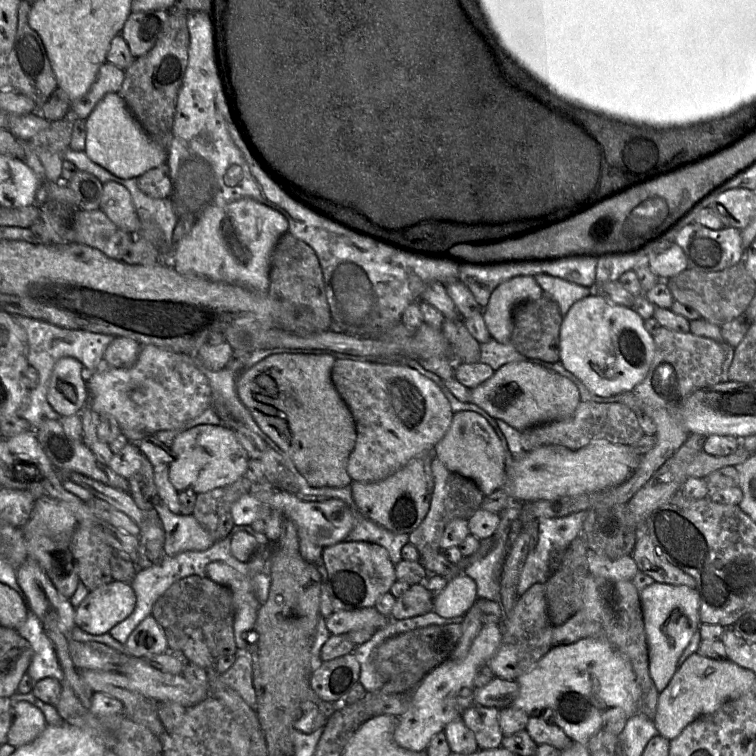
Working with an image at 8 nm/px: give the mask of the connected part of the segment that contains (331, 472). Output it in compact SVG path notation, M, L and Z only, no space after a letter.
M273 354L265 357L245 372L240 373L236 380L237 395L250 412L254 421L259 428L289 456L299 473L312 487L345 487L351 485L353 481L347 474L346 464L348 456L352 452L356 442L355 422L348 406L336 391L331 380L331 370L335 360L334 357L327 354Z

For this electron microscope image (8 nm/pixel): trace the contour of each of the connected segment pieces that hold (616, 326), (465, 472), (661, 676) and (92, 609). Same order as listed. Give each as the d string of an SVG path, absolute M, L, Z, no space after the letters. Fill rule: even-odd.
M589 294L588 296L576 301L562 318L559 331L559 354L561 364L567 371L572 373L592 394L596 396L608 397L620 394L622 392L631 392L633 388L645 378L654 354L653 337L644 329L642 321L643 319L641 319L635 312L625 305L614 304L601 296Z
M463 410L453 414L448 430L433 449L433 456L449 471L473 480L484 496L505 485L506 464L501 441L487 420L476 412Z
M655 582L639 593L648 645L649 674L662 692L678 669L678 660L700 626L699 594L695 588Z
M112 580L89 591L75 608L76 626L94 635L108 633L133 612L135 604L136 596L130 584Z

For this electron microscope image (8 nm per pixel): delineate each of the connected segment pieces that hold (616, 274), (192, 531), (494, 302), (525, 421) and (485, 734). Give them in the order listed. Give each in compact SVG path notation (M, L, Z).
M641 249L626 254L605 254L596 256L595 284L618 280L626 271L633 270L635 264L647 264L647 256L640 257Z
M158 494L153 498L153 506L164 530L165 556L190 550L206 550L216 542L193 515L173 513Z
M532 276L514 277L498 285L483 308L483 320L490 337L499 343L510 343L514 308L543 293Z
M520 361L504 364L489 379L470 389L469 402L523 432L539 424L569 418L580 403L580 396L568 378L538 364Z
M472 704L461 719L476 739L479 750L494 749L501 746L504 737L498 722L499 709Z

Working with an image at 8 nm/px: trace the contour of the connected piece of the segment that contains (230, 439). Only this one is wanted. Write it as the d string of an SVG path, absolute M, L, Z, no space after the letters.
M222 424L187 429L174 439L170 448L173 461L169 464L169 479L178 492L191 489L199 494L232 484L244 476L250 459L233 430Z

